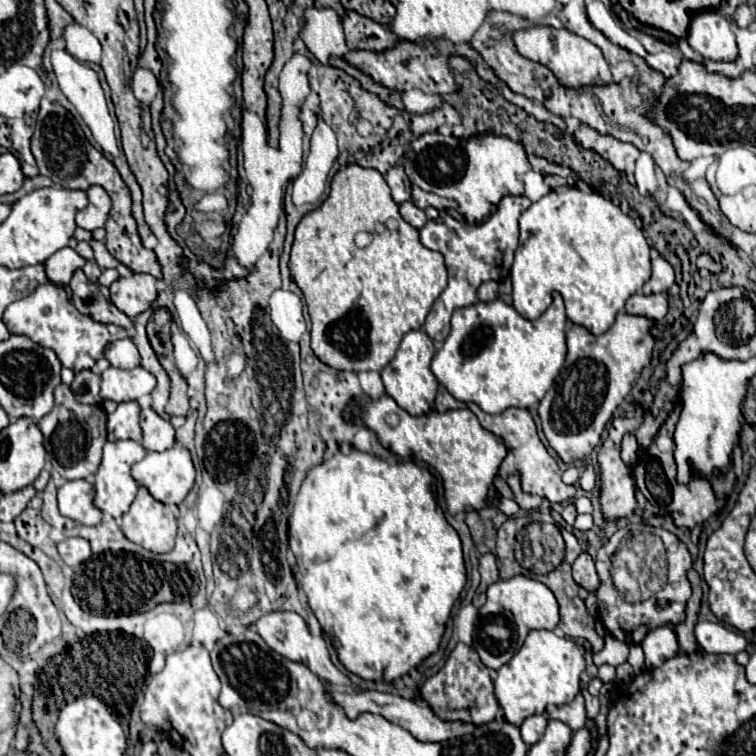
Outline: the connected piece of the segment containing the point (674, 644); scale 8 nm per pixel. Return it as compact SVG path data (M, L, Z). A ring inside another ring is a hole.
M656 627L640 643L646 657L646 667L660 667L666 659L674 657L678 651L678 641L672 629Z

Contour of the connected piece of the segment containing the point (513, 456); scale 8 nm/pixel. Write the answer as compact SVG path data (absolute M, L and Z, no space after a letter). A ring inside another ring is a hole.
M438 387L438 395L434 399L434 409L444 413L448 409L470 409L474 411L474 415L478 417L480 425L496 435L500 435L506 443L506 449L508 449L508 455L506 459L500 463L500 473L504 475L514 475L518 473L520 475L520 483L522 483L522 491L526 493L532 493L532 495L538 495L538 497L544 497L548 499L550 503L564 503L564 501L570 501L574 499L574 493L576 493L576 487L574 485L566 485L562 483L560 475L560 467L558 463L554 461L554 457L546 451L546 447L542 445L540 437L538 437L538 431L536 431L536 423L532 419L532 415L528 413L528 409L520 409L520 407L510 407L506 409L504 413L500 415L490 415L490 413L484 413L476 403L462 403L458 399L454 399L446 387Z

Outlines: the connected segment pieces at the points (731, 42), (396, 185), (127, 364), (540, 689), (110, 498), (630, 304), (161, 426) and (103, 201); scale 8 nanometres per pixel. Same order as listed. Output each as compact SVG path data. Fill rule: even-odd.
M700 11L688 29L688 43L692 49L714 61L734 61L738 55L736 35L722 15L716 11Z
M394 165L386 173L386 181L388 181L390 189L392 189L392 199L396 203L410 201L410 197L412 197L412 185L410 185L410 179L406 179L406 173L404 173L402 165Z
M128 337L114 341L108 347L106 359L112 363L112 367L118 367L118 369L134 369L140 365L140 353L138 353L136 345L132 343L132 339L128 339Z
M530 631L520 651L498 669L498 679L494 681L496 699L506 713L506 721L520 727L522 721L530 715L542 715L548 705L566 705L570 703L580 691L580 673L586 669L586 661L582 657L580 647L570 637L558 637L554 631Z
M108 441L104 445L104 455L102 455L102 463L94 475L94 485L96 485L96 499L94 499L94 505L98 509L102 509L104 513L112 515L114 519L122 517L130 503L134 501L136 493L138 493L138 483L136 479L130 475L130 467L140 461L142 457L146 455L144 447L140 443L134 443L134 441Z
M634 293L626 301L626 313L644 315L644 317L650 317L650 319L660 321L668 313L668 295L666 293L658 293L658 295Z
M152 407L142 409L142 431L144 431L144 439L142 445L150 451L166 451L170 447L174 447L176 443L176 431L172 427L170 421L162 419Z
M98 185L90 187L86 193L88 193L88 201L90 201L90 203L88 203L86 209L78 211L76 223L78 223L82 229L94 231L94 229L98 229L98 227L104 227L104 223L106 223L106 219L108 219L108 211L110 211L112 201L110 201L106 189L104 189L104 187L98 187Z

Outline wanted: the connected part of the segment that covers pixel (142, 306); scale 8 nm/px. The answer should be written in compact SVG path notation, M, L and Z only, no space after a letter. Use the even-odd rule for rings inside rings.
M148 273L120 277L110 285L110 299L122 313L136 319L136 315L146 311L156 299L156 279Z

